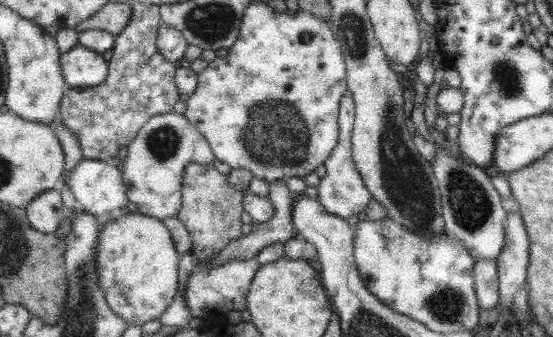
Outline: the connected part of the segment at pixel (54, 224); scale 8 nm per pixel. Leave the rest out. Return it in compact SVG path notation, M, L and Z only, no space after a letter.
M47 191L39 195L26 207L31 224L44 233L53 233L59 230L61 222L73 214L73 210L65 206L61 191Z

